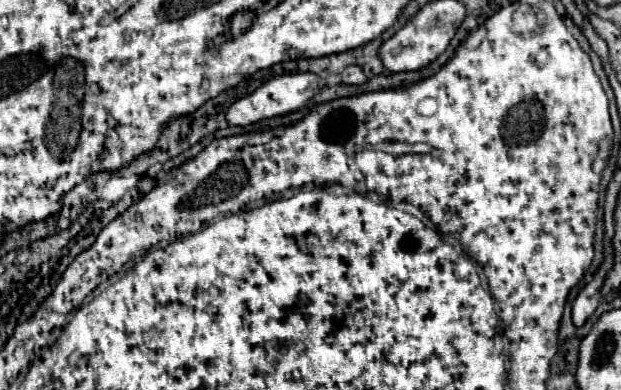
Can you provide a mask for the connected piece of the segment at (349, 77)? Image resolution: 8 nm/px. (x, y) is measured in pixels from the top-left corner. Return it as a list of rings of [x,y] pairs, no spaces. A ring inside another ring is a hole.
[[[352,64],[352,66],[346,66],[344,72],[342,72],[342,82],[344,84],[364,84],[366,82],[366,76],[362,72],[360,66]]]

